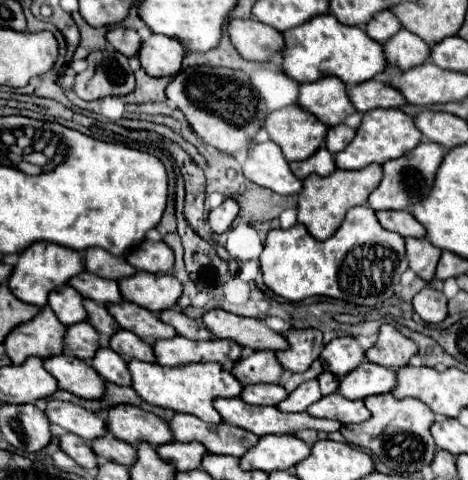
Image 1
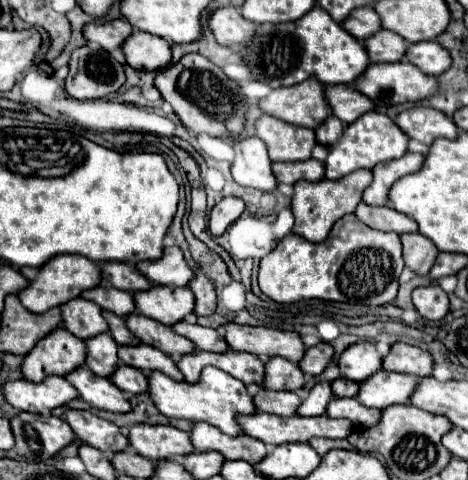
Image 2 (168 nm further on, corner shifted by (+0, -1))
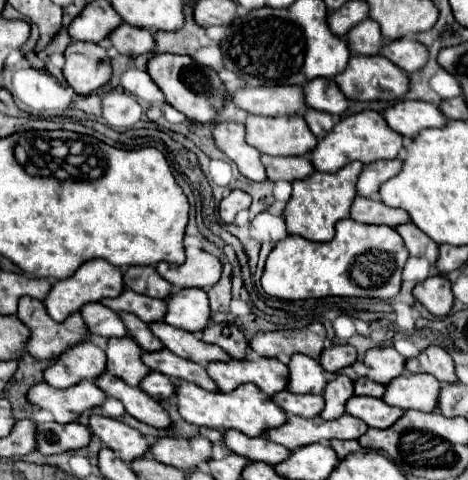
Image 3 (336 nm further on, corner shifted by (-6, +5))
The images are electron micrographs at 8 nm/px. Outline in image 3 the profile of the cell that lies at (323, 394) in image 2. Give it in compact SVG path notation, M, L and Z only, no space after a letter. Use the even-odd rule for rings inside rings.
M336 376L332 382L328 382L324 390L326 406L322 410L324 420L336 420L346 412L346 402L354 396L354 382L348 376Z

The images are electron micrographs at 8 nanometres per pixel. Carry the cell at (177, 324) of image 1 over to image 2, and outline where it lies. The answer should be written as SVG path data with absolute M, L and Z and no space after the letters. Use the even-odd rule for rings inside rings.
M180 320L176 324L172 324L172 330L180 336L186 336L188 340L194 342L194 346L198 350L208 350L208 352L226 352L228 344L226 340L220 336L218 330L214 328L204 328L200 324L190 324L186 320Z

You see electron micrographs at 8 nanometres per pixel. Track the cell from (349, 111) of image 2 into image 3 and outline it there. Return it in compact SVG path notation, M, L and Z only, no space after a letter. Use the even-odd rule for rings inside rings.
M314 78L302 84L304 104L314 110L322 110L328 114L344 114L348 108L348 98L338 92L334 80L328 78Z

